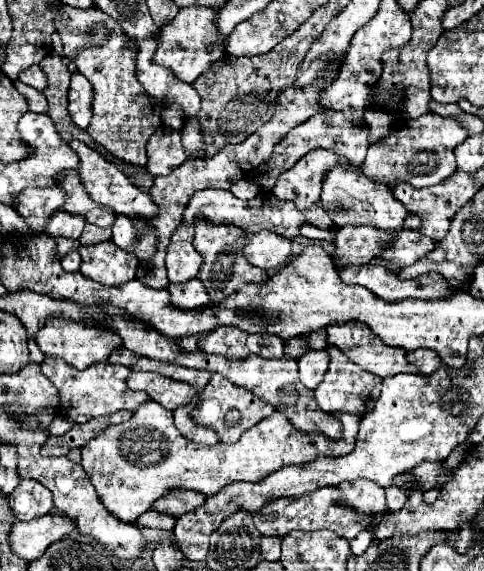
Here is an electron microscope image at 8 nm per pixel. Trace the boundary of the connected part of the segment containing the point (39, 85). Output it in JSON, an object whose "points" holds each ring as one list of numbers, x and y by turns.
{"points":[[37,65,27,67,27,71,21,71,17,81,25,83,25,85,29,85,33,89,39,89,39,91,43,91,43,87,47,87,47,77,45,77,45,73]]}

